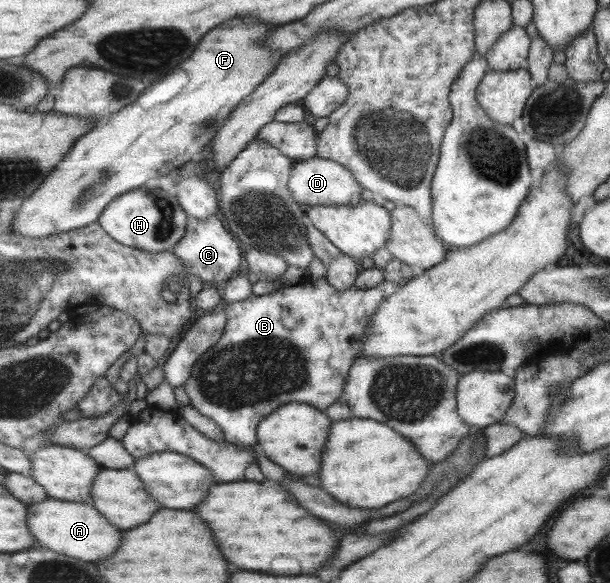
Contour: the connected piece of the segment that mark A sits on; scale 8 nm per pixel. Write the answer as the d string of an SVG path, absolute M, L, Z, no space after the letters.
M50 497L47 501L32 503L30 530L36 536L38 547L46 546L54 552L82 558L86 562L110 558L122 546L122 530L90 502L70 502Z

